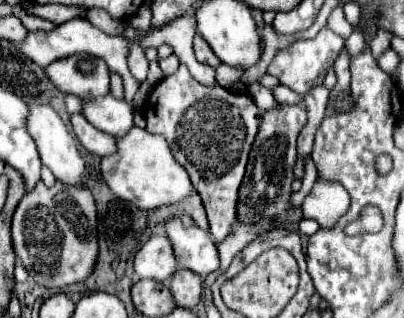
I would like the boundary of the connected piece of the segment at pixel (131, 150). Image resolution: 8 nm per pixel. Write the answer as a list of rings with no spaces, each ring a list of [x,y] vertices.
[[[133,127],[127,137],[117,139],[117,147],[119,147],[119,151],[115,155],[103,157],[101,173],[103,173],[103,179],[107,181],[109,189],[119,199],[133,203],[139,209],[153,211],[163,205],[179,203],[195,191],[187,171],[183,169],[183,165],[179,165],[175,161],[175,157],[171,155],[169,143],[163,137],[151,135],[149,131],[145,131],[141,127]]]

